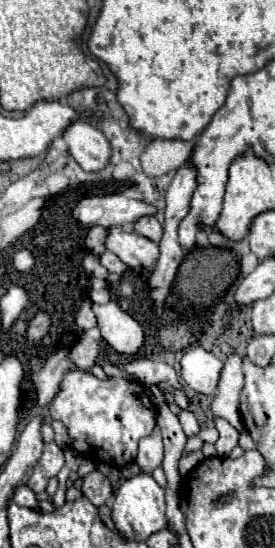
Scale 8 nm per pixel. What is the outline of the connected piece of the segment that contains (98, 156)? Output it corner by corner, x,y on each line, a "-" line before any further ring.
74,120
62,132
64,142
68,144
68,152
86,172
98,172
108,164
110,144
106,136
84,120

